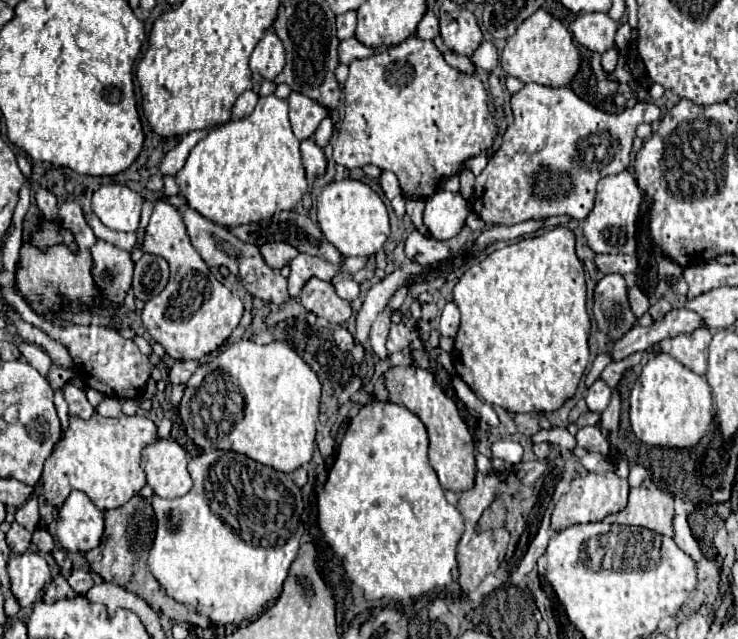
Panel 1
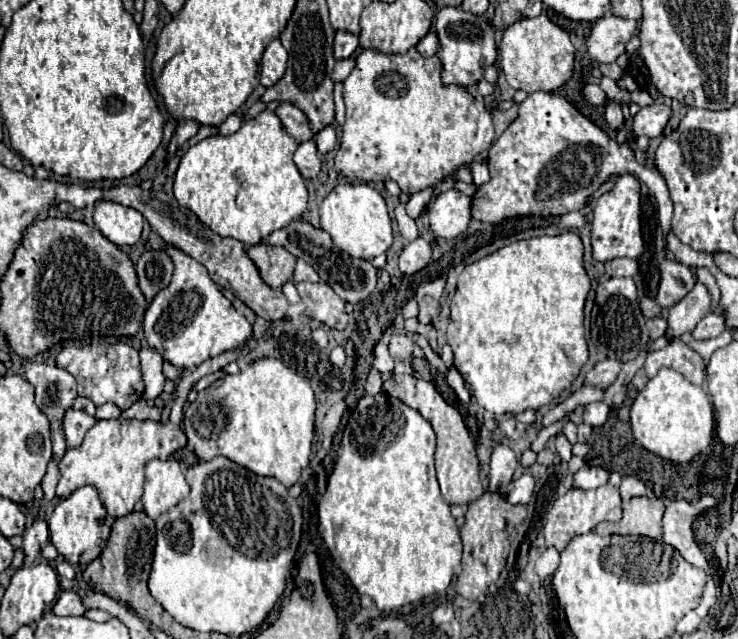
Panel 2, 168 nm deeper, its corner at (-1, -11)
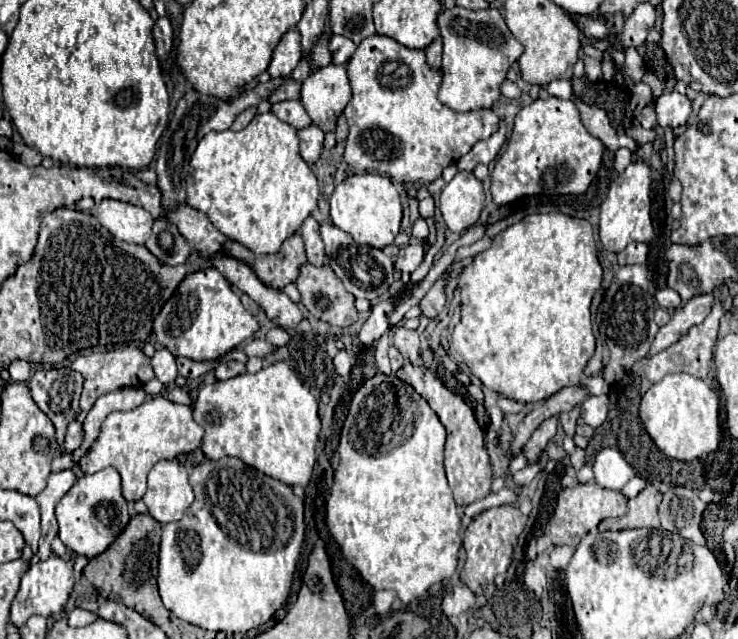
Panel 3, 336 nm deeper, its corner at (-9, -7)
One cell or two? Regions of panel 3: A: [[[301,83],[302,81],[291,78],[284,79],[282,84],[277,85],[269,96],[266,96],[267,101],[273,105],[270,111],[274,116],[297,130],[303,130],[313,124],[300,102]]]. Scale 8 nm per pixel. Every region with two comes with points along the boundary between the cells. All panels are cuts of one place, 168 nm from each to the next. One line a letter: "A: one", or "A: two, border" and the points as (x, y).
A: two, border (299, 100), (283, 99), (272, 104)

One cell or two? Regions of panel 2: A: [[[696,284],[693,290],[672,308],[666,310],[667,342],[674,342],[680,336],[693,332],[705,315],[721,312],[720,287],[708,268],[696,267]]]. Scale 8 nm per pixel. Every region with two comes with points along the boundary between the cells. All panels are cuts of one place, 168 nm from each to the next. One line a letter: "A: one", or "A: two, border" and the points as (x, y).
A: two, border (696, 281), (702, 283), (709, 292), (710, 312)

